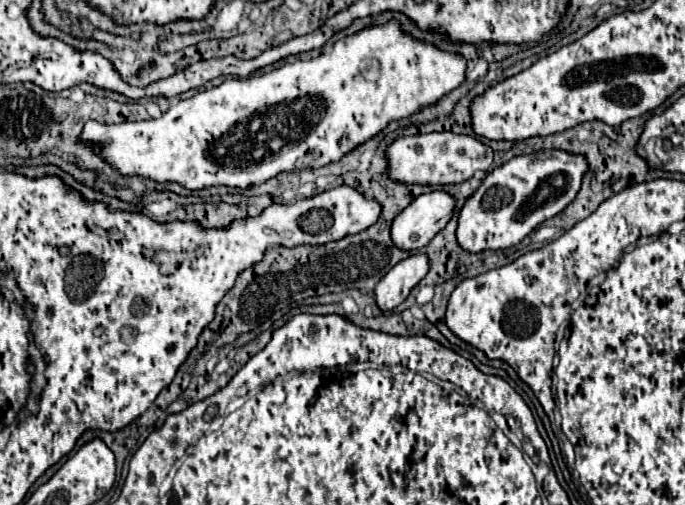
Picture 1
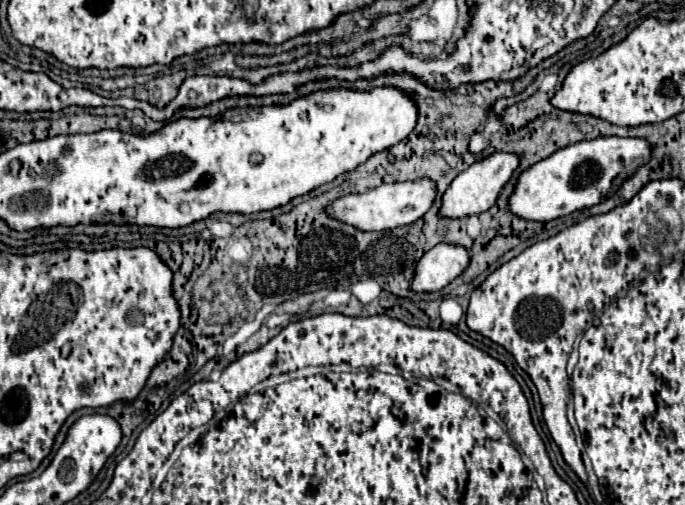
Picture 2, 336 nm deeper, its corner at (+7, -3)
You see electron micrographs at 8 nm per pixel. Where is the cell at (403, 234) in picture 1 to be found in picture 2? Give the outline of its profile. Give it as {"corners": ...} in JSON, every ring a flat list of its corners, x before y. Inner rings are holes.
{"corners":[[494,152,492,156,472,164,468,170,460,172,452,180,448,190,442,194,442,206,440,206,438,214,442,218,464,218,464,216,486,212,496,202,502,186,508,182,508,178,516,166,518,166,518,156,504,154,504,152]]}

